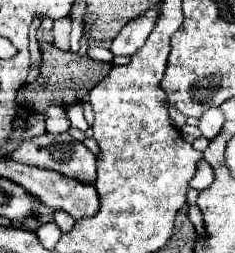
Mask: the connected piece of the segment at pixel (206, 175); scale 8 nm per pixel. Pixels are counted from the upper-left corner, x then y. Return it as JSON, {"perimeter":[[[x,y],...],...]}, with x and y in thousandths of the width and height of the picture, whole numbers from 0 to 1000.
{"perimeter":[[[855,628],[855,644],[838,652],[838,700],[813,715],[813,731],[821,739],[838,739],[838,747],[872,747],[872,739],[889,739],[906,723],[906,668],[881,652],[881,636],[872,628]]]}

